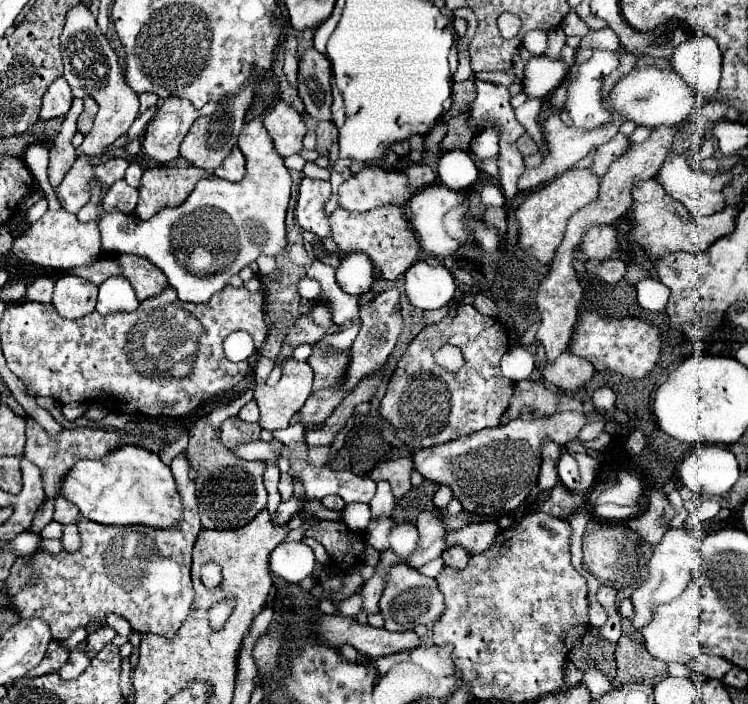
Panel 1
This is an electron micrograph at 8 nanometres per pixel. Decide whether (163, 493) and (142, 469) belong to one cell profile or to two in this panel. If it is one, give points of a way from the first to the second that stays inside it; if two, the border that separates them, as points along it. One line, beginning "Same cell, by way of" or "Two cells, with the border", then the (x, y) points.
Same cell, by way of (150, 482)

